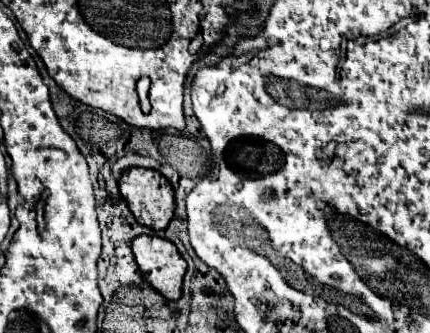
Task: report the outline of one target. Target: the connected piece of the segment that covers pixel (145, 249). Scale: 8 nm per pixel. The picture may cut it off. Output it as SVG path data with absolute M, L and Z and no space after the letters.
M138 236L132 242L132 252L146 280L164 298L178 300L182 296L186 260L170 240L158 236Z

